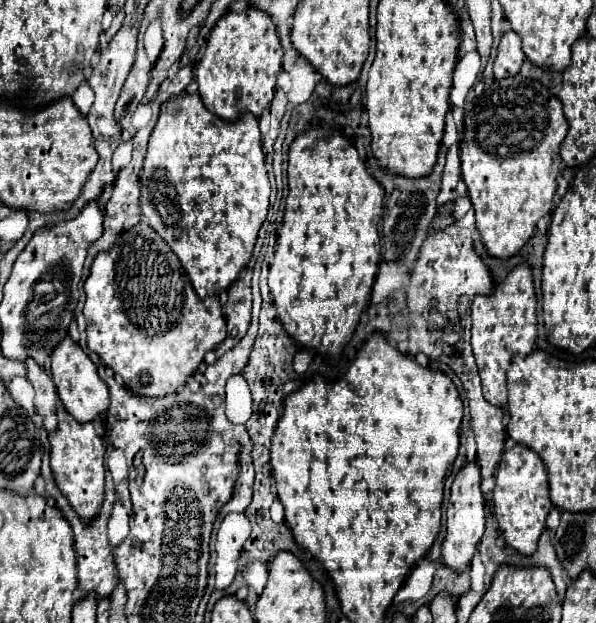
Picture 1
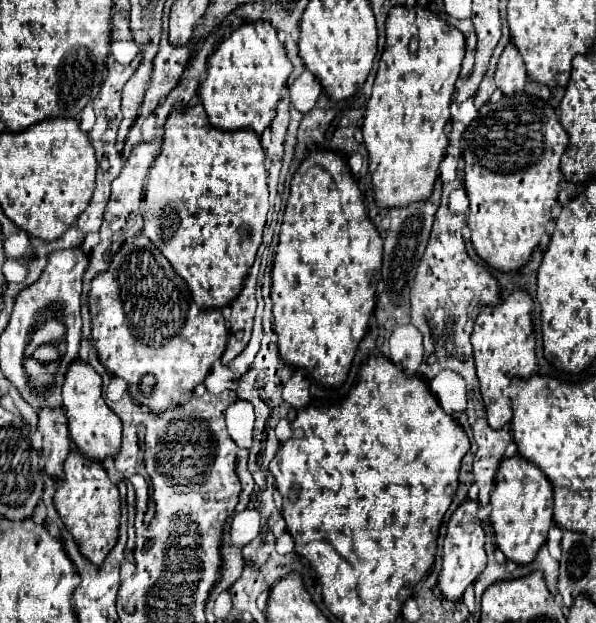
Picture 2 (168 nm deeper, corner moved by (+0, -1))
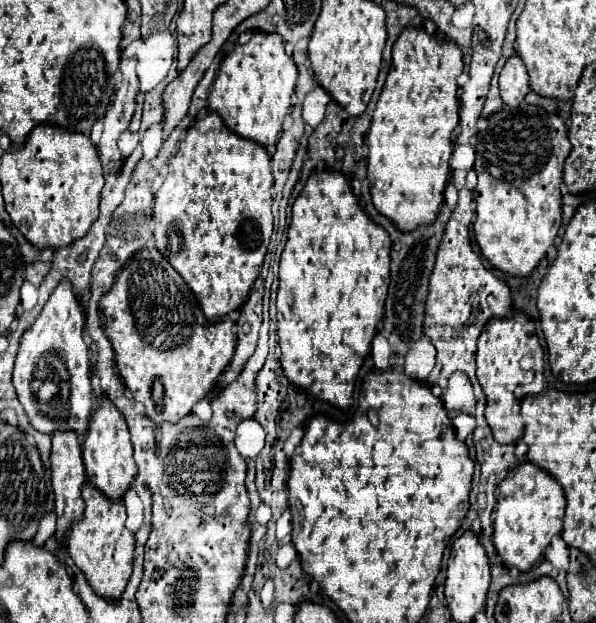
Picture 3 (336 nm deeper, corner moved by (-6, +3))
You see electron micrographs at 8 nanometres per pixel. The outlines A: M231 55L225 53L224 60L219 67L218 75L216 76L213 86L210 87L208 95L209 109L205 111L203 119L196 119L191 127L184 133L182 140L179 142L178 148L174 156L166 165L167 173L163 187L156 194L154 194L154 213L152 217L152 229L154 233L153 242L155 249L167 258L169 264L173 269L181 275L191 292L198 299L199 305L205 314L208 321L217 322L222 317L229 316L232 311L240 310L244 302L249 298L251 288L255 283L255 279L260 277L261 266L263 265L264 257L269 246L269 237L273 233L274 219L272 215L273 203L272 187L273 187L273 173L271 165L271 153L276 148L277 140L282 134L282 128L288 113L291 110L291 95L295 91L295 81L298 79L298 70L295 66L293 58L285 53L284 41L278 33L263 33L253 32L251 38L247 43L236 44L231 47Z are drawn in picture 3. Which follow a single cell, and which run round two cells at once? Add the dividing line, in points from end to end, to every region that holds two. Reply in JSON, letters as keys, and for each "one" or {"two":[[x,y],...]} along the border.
{"A":{"two":[[207,110],[213,111],[228,128],[241,136],[254,140],[270,153]]}}

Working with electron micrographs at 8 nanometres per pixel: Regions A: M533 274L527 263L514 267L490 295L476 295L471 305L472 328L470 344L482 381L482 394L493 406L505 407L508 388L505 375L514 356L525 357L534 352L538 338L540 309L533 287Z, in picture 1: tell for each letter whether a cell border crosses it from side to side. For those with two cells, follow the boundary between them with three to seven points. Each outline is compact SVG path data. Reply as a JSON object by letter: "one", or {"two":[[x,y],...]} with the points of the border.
{"A":"one"}

